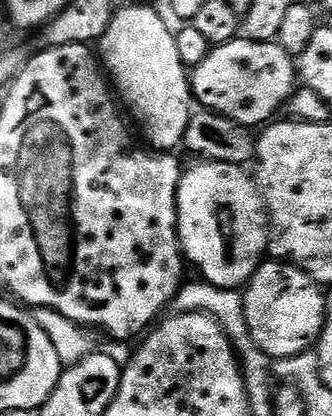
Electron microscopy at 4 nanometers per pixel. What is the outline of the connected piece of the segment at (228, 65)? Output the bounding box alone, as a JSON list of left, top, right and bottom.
[191,36,299,128]

